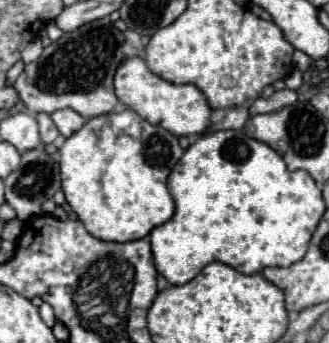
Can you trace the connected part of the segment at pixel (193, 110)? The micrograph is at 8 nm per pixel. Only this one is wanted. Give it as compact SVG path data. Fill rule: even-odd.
M125 58L115 74L115 94L117 98L135 110L141 118L169 130L175 136L203 134L211 126L213 108L209 106L205 94L193 84L171 84L161 76L153 74L143 58Z

